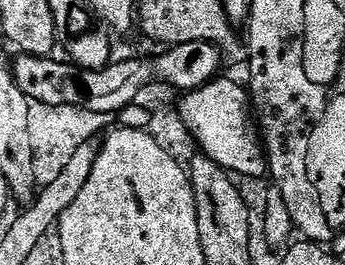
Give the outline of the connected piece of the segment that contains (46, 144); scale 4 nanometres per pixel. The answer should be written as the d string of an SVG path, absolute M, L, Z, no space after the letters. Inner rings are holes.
M29 101L29 127L33 150L32 168L38 185L45 187L58 178L70 163L80 144L102 133L108 117L82 106L49 106L41 101Z

